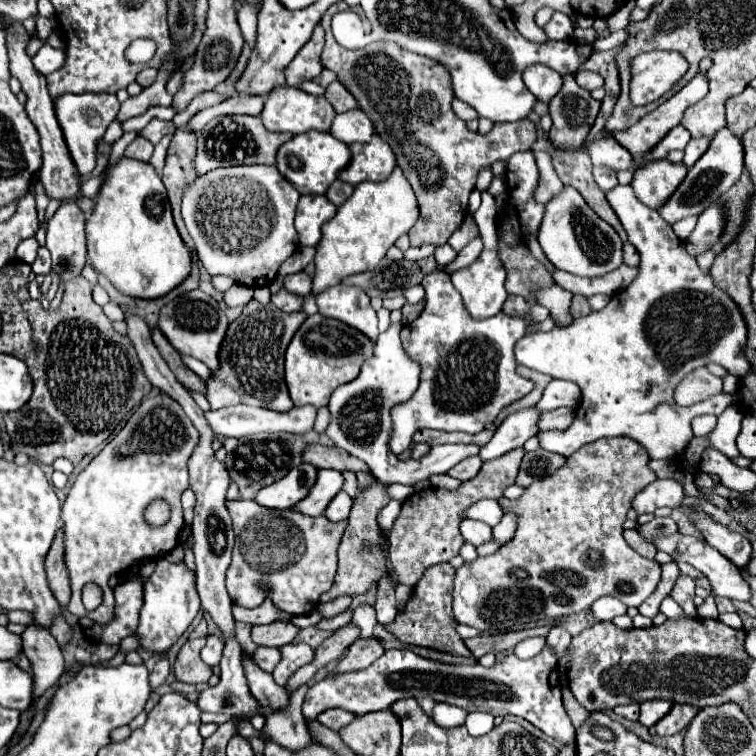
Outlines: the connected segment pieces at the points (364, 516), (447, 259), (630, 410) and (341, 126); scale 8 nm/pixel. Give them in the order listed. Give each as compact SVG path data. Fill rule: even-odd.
M375 480L375 484L371 484L371 488L363 488L363 492L357 494L357 498L353 500L353 506L351 506L351 514L347 518L347 528L343 532L339 554L337 554L339 568L337 568L335 584L321 596L321 602L335 600L337 596L365 594L387 572L387 566L383 560L383 548L379 548L377 514L379 514L379 508L383 508L383 504L387 504L389 500L391 498L387 494L387 486L379 484L379 480Z
M449 244L439 246L439 248L435 250L435 262L437 262L439 266L447 266L447 264L451 264L451 262L455 260L455 256L457 256L457 252L455 252Z
M617 184L615 188L611 188L611 192L605 192L605 198L615 210L619 222L623 224L629 242L637 248L641 256L639 274L623 292L611 296L609 304L603 310L577 318L571 326L565 328L553 328L551 332L523 336L515 344L515 358L527 368L549 374L553 378L571 380L581 388L580 406L575 422L561 432L539 432L543 450L569 458L583 444L591 444L601 438L627 436L639 442L649 454L649 458L681 462L685 448L693 438L691 420L701 414L719 416L733 404L733 395L722 391L693 406L679 406L673 400L673 390L685 378L685 374L709 362L725 366L725 370L729 370L737 378L745 376L749 372L749 362L745 358L747 326L735 302L723 290L715 288L711 276L699 270L695 258L685 252L685 244L673 234L671 226L661 220L657 210L651 210L649 206L639 202L631 186Z
M355 108L355 110L335 116L333 126L331 126L331 134L345 144L353 144L353 142L371 140L371 136L375 134L375 128L373 128L371 120L365 116L365 112Z

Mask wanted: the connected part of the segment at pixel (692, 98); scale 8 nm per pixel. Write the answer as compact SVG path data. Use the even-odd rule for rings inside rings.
M697 74L687 86L683 86L675 96L663 102L657 110L649 112L629 130L615 132L613 136L633 154L633 158L637 158L643 152L649 152L673 126L681 124L685 110L691 104L699 102L705 94L707 94L707 78Z

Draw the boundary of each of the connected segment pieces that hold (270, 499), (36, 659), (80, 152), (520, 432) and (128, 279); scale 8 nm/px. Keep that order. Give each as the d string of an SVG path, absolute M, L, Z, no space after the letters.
M303 462L301 466L293 468L283 480L277 480L275 484L259 490L255 502L265 508L269 506L275 510L285 510L307 496L307 492L315 484L315 478L317 478L317 468Z
M33 624L27 626L27 630L23 632L23 652L31 662L33 680L35 680L33 700L37 700L65 672L63 654L57 646L57 640L51 636L51 632L37 628Z
M61 94L53 100L57 122L63 130L69 154L75 168L81 174L91 174L97 162L97 144L103 138L107 126L119 112L119 100L115 94Z
M535 406L521 408L513 414L509 414L501 422L501 426L497 428L491 442L481 448L479 456L483 460L493 460L493 458L499 458L513 448L521 448L529 438L537 436L537 432L539 432L537 422L539 420L541 420L541 412Z
M119 158L105 168L105 178L95 198L91 216L87 218L87 250L91 266L105 274L123 294L135 298L159 298L181 284L191 272L191 254L183 244L171 216L167 190L149 162Z

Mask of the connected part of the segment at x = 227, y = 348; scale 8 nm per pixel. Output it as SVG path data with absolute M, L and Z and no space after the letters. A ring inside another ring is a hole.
M251 300L243 308L243 314L229 324L219 350L219 368L205 382L205 396L211 404L211 410L219 410L231 404L249 404L277 412L291 410L293 402L289 398L287 384L283 378L283 360L287 344L291 342L299 326L305 322L305 318L305 312L285 314L273 304L263 306L257 300Z

